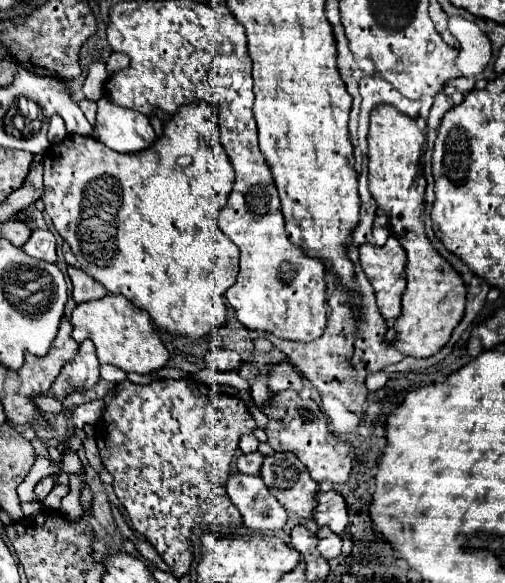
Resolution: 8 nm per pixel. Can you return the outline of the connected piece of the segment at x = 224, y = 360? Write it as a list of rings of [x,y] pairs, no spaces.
[[[217,348],[217,350],[211,350],[205,358],[205,364],[207,368],[215,370],[215,372],[229,372],[229,370],[235,370],[239,364],[241,364],[241,358],[237,352],[233,350],[223,350],[223,348]]]

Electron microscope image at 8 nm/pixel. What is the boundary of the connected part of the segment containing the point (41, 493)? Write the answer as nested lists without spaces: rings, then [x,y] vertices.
[[[47,476],[43,478],[37,486],[35,486],[35,494],[39,496],[39,500],[45,500],[45,496],[51,492],[51,488],[55,486],[55,478],[53,476]]]

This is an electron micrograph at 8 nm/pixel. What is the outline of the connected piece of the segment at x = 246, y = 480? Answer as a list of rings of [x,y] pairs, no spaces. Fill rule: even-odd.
[[[231,472],[225,486],[227,496],[239,508],[249,532],[269,534],[285,526],[285,508],[267,492],[267,486],[259,476]]]

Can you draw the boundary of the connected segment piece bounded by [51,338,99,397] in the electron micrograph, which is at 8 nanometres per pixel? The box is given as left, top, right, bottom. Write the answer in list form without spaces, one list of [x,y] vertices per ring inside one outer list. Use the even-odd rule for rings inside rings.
[[[87,338],[79,344],[79,350],[73,360],[69,360],[63,368],[51,389],[61,397],[71,392],[89,390],[99,380],[99,362],[95,354],[95,344]]]

